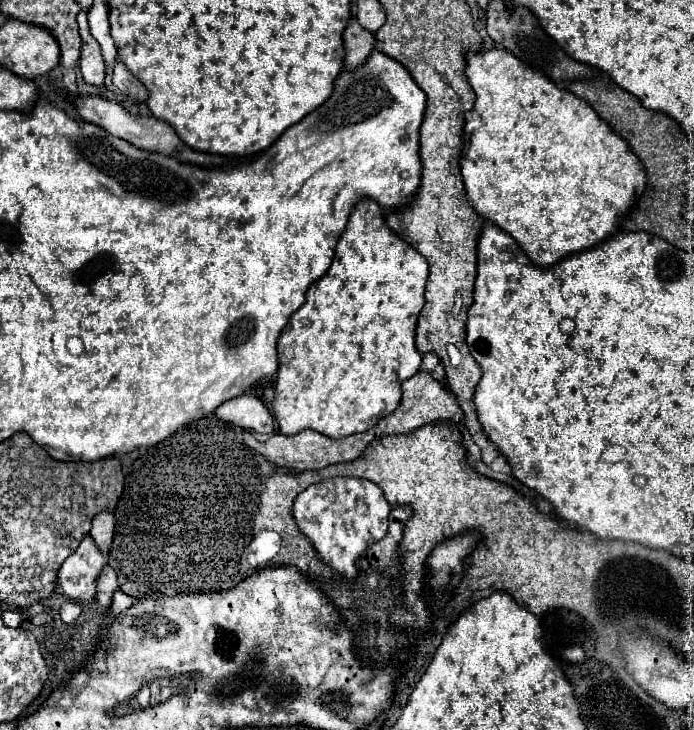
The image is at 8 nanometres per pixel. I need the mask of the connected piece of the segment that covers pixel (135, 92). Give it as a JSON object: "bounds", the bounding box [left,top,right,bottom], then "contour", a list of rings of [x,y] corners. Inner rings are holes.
{"bounds":[113,56,147,102],"contour":[[[119,56],[115,58],[113,84],[115,84],[121,92],[129,94],[131,98],[135,98],[135,100],[139,100],[139,102],[145,102],[145,100],[147,100],[147,88],[127,70],[127,66],[123,64],[123,60],[121,60]]]}

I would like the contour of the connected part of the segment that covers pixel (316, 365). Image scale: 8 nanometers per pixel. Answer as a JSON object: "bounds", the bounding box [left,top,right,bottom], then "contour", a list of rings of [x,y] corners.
{"bounds":[273,202,429,438],"contour":[[[375,202],[357,204],[353,214],[349,216],[345,232],[339,238],[331,268],[327,270],[327,274],[321,280],[317,280],[307,290],[307,302],[289,318],[289,326],[281,332],[281,336],[277,340],[279,370],[277,370],[277,380],[275,380],[275,388],[273,388],[275,390],[273,410],[275,410],[281,434],[291,436],[291,434],[299,434],[303,430],[313,430],[313,432],[319,432],[319,434],[323,434],[327,438],[345,438],[345,436],[369,430],[379,418],[391,414],[399,406],[401,382],[411,378],[421,366],[421,354],[415,348],[415,326],[417,326],[419,312],[423,310],[423,304],[425,304],[425,296],[423,294],[425,294],[427,276],[429,276],[429,266],[427,266],[425,258],[415,248],[411,248],[407,242],[401,242],[401,238],[397,234],[393,234],[393,230],[387,228],[387,224],[385,224],[385,220],[381,216],[381,208]]]}

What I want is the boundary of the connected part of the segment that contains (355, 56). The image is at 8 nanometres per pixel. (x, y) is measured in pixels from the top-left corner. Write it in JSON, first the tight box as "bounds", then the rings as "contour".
{"bounds":[343,16,375,70],"contour":[[[351,16],[349,24],[347,24],[343,40],[345,40],[345,52],[347,52],[345,70],[353,70],[359,64],[363,64],[367,60],[367,54],[371,54],[373,42],[375,42],[373,34],[367,32],[365,28],[361,28],[355,16]]]}

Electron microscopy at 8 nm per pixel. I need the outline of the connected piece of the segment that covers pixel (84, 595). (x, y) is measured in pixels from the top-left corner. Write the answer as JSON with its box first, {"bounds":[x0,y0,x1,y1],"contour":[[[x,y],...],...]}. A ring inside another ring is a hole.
{"bounds":[57,536,109,602],"contour":[[[91,536],[83,538],[79,548],[59,568],[57,584],[61,594],[75,602],[87,602],[95,598],[95,584],[107,560],[109,556],[99,552]]]}

